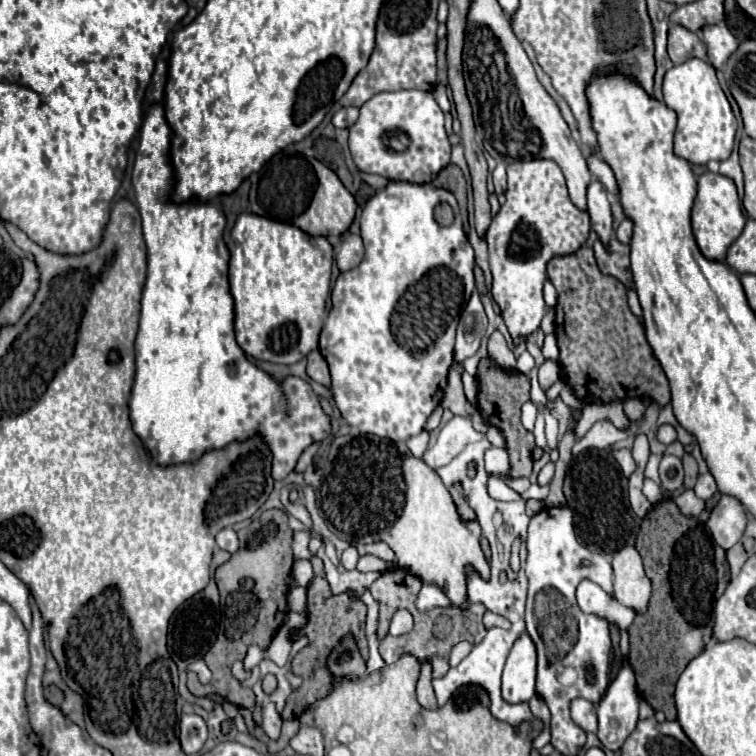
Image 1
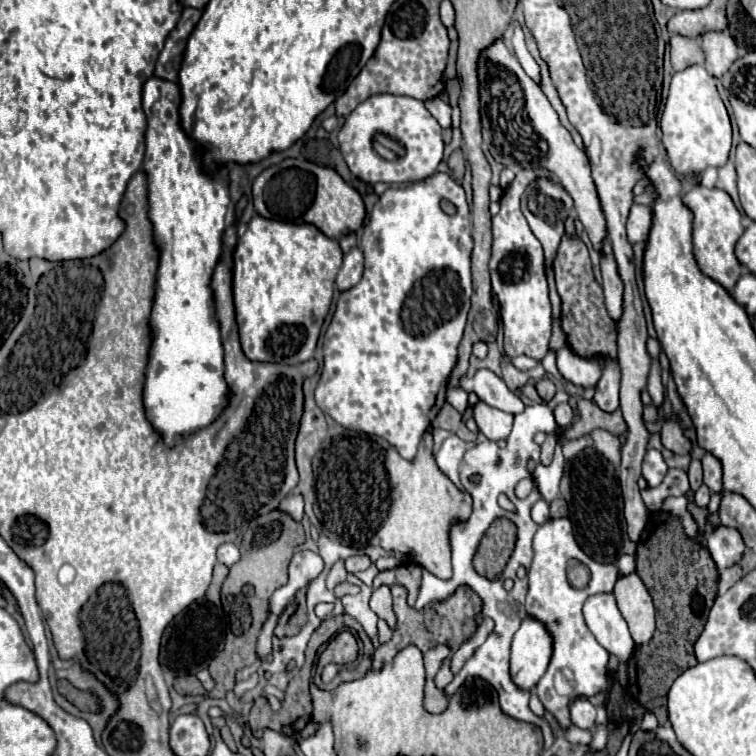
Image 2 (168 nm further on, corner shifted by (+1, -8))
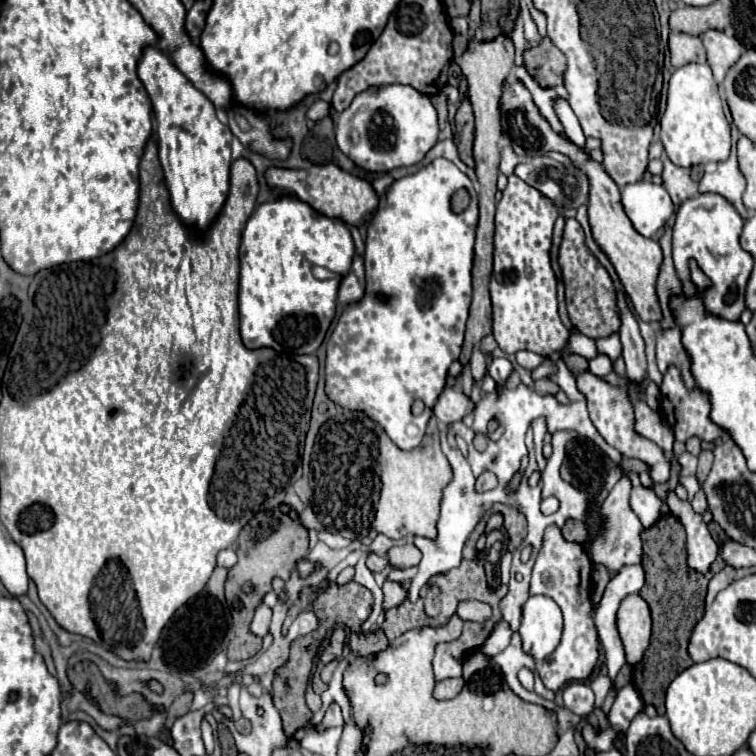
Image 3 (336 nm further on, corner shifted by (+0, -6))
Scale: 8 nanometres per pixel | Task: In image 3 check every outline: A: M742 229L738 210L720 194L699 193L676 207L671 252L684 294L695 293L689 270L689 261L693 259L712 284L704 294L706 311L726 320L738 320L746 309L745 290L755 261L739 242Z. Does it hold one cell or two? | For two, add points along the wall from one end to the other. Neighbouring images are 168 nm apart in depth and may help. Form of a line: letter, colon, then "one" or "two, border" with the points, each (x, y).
A: one

